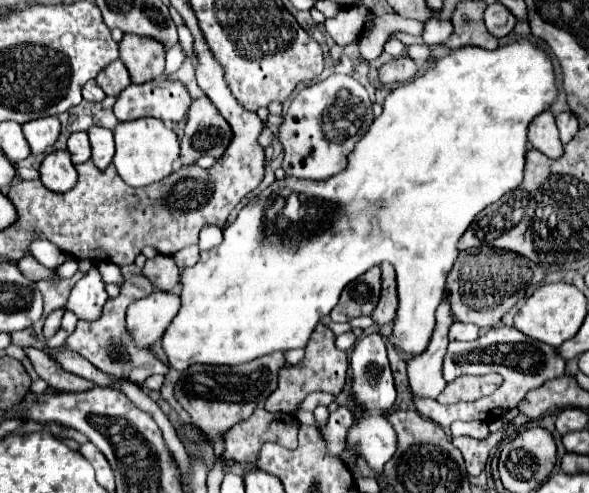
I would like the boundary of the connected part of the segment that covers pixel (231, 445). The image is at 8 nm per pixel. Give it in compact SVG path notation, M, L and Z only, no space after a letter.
M257 408L245 422L239 422L231 430L223 432L223 444L225 444L223 458L255 464L259 450L265 442L277 442L279 446L285 446L285 448L297 448L297 430L299 430L299 420L295 416L281 414L281 412L267 412L263 408Z

